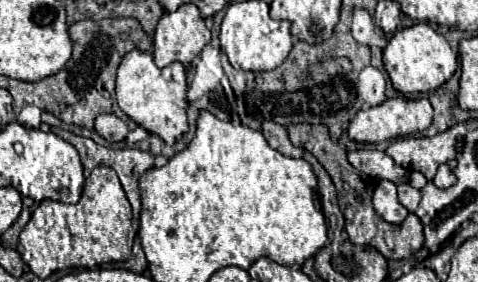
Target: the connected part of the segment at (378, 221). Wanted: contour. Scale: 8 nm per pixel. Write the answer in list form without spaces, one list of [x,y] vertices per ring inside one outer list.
[[[302,123],[302,125],[290,125],[288,133],[290,133],[290,141],[296,147],[302,145],[306,151],[310,151],[322,163],[322,167],[328,171],[330,179],[334,181],[336,191],[338,191],[338,203],[340,203],[340,209],[346,219],[346,233],[354,245],[370,245],[370,247],[378,249],[386,259],[406,259],[422,247],[424,233],[422,233],[420,219],[414,213],[410,213],[402,225],[392,225],[392,223],[384,221],[382,217],[378,217],[378,213],[372,207],[372,193],[374,193],[376,181],[368,175],[362,175],[358,169],[354,169],[348,163],[346,151],[340,149],[336,143],[332,143],[326,127],[322,127],[322,125],[310,127],[310,125]]]

